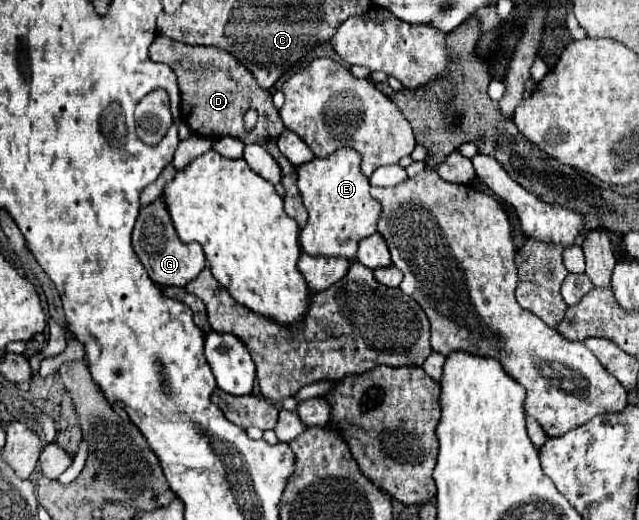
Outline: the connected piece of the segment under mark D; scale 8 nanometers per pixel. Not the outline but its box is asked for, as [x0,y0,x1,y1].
[150,35,314,229]

